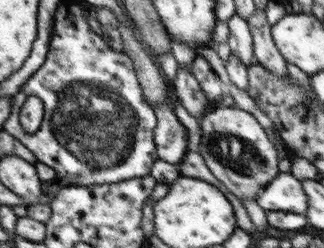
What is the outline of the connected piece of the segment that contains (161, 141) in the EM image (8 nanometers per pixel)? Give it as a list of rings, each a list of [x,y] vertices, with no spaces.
[[[166,103],[152,105],[159,116],[159,125],[155,129],[160,159],[178,165],[188,152],[187,130],[178,121],[178,117]]]

